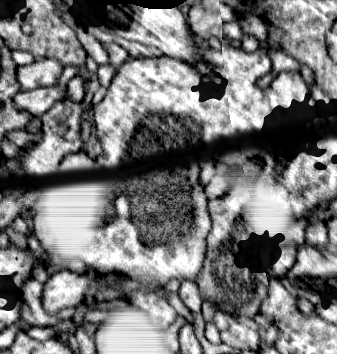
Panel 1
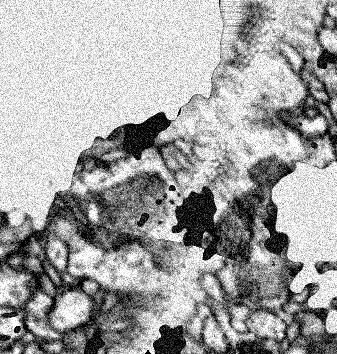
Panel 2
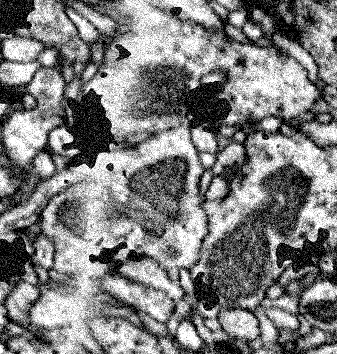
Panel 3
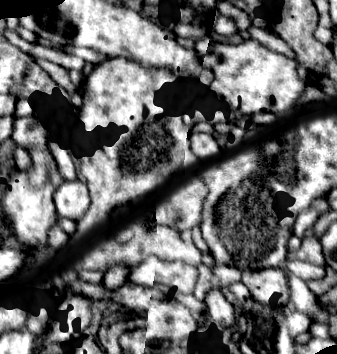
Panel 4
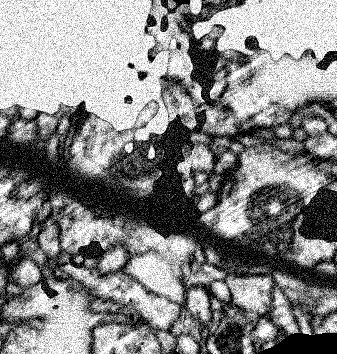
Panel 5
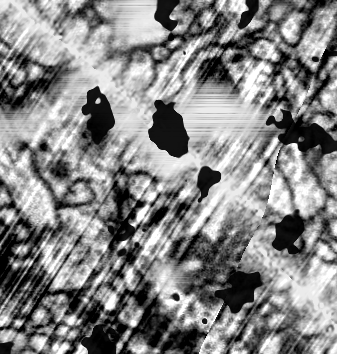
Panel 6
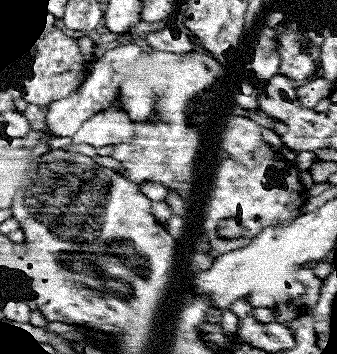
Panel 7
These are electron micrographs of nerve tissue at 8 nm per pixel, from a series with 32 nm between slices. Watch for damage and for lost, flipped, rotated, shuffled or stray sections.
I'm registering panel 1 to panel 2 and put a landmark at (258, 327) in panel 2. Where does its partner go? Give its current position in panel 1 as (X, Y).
(232, 339)

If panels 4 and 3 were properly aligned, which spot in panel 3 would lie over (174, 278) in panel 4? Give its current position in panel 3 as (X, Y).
(152, 307)

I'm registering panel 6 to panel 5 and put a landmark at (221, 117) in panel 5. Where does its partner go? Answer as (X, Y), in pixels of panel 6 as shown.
(103, 206)

